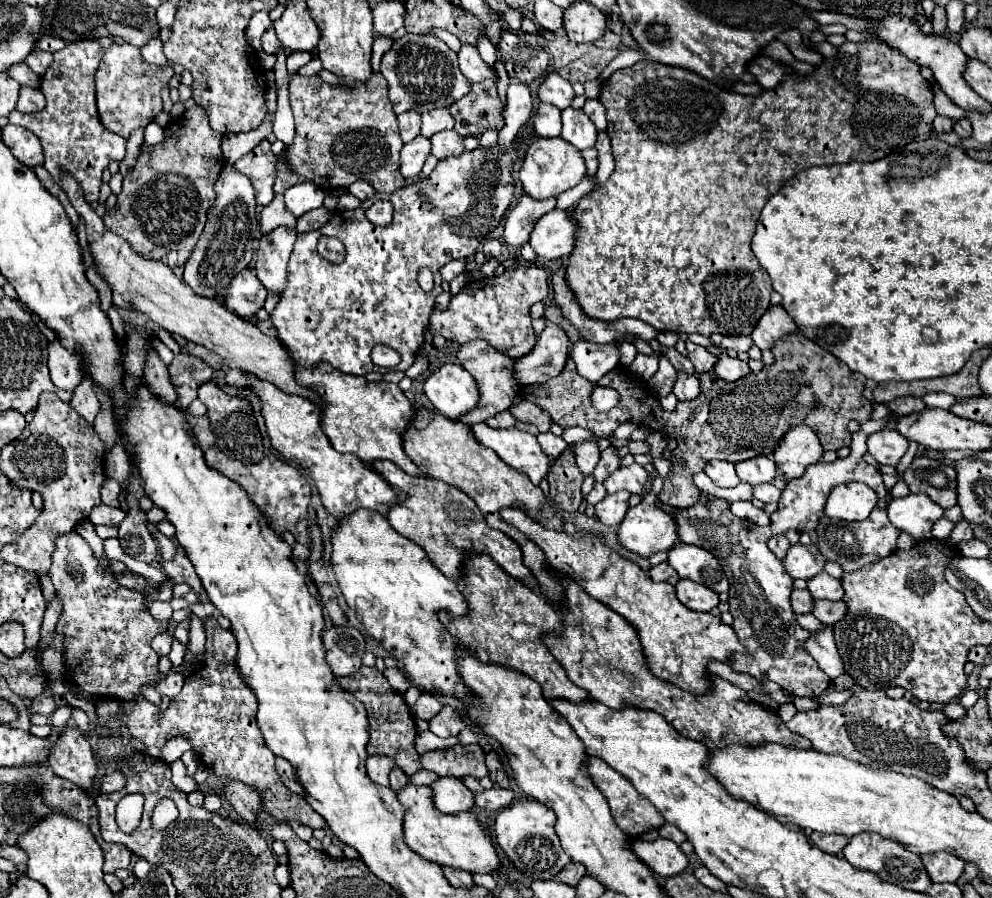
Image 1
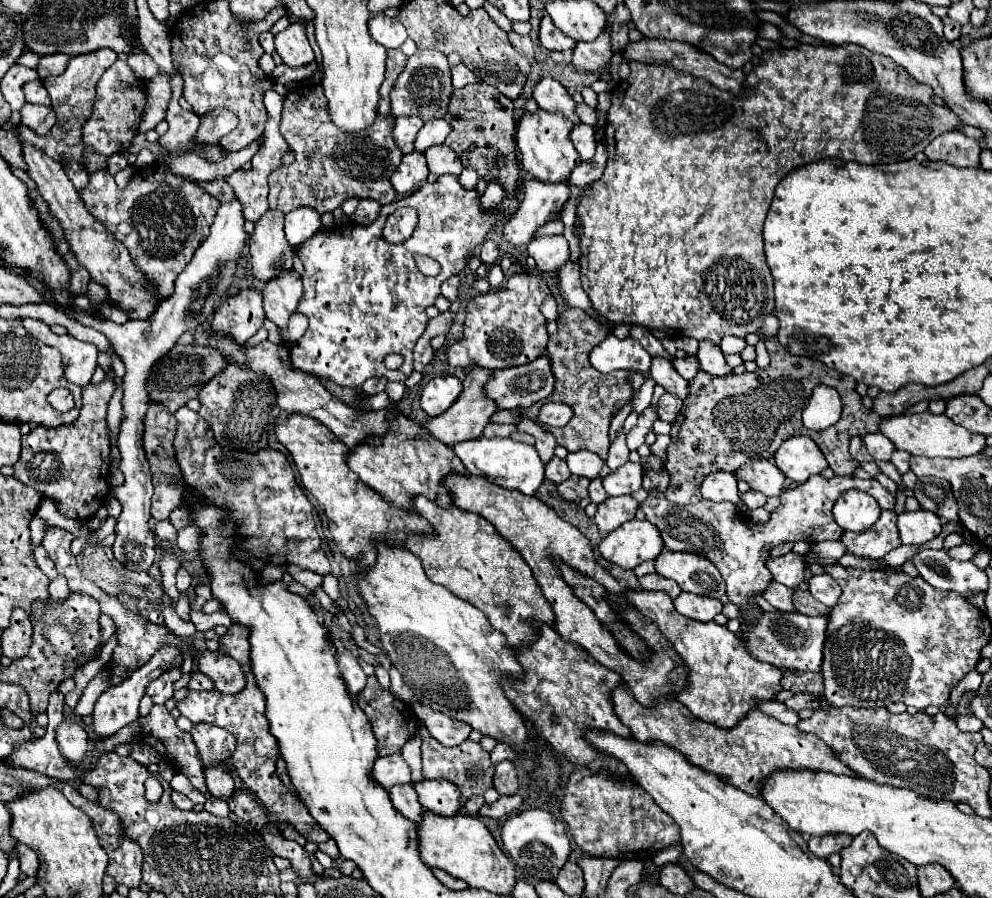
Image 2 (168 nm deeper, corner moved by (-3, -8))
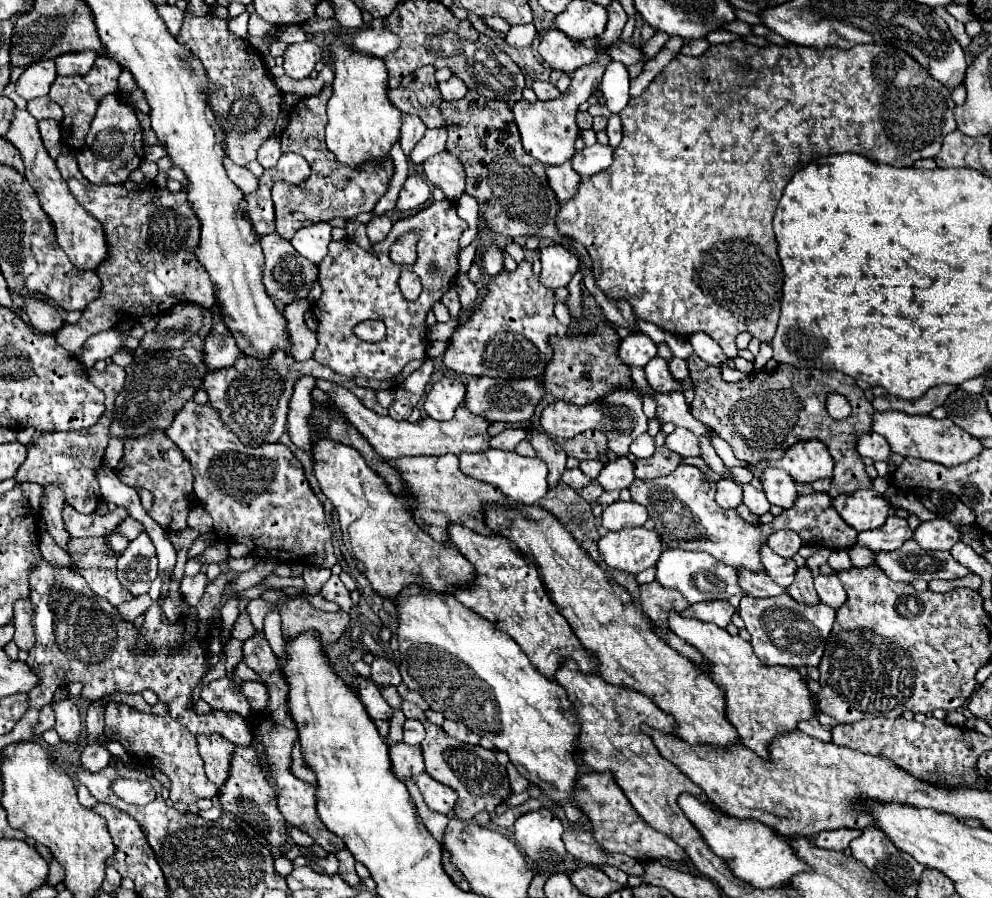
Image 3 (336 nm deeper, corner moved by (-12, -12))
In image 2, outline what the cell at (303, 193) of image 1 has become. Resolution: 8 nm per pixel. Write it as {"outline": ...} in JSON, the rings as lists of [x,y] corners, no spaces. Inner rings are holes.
{"outline":[[[297,208],[285,216],[285,238],[293,248],[305,244],[319,230],[321,214],[317,214],[313,208]]]}

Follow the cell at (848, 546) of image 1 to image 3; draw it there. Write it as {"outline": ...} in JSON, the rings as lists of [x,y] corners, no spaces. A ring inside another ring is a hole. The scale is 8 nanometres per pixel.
{"outline":[[[888,516],[886,524],[876,530],[860,532],[858,534],[858,544],[874,550],[874,552],[892,552],[900,548],[900,544],[908,542],[912,538],[912,530],[904,518],[898,516]]]}

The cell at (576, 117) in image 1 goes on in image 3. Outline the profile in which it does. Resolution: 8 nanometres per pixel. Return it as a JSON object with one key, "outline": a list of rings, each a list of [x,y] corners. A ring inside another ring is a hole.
{"outline":[[[598,142],[594,146],[584,146],[572,158],[572,168],[582,178],[590,178],[598,174],[600,170],[606,170],[610,164],[612,164],[612,148],[602,146]]]}

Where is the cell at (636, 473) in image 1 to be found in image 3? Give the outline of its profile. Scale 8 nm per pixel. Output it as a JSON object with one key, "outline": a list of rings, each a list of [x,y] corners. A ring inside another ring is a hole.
{"outline":[[[624,456],[618,458],[616,462],[610,460],[610,462],[602,468],[602,472],[600,472],[600,476],[598,476],[598,482],[602,484],[604,490],[624,490],[624,488],[630,488],[634,480],[636,480],[636,476],[634,476],[634,466],[632,466],[632,462],[630,462],[628,458],[624,458]]]}

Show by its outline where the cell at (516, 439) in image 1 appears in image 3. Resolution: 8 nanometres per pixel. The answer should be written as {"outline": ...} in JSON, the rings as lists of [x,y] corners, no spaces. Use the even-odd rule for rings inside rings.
{"outline":[[[490,448],[478,454],[460,454],[460,470],[476,480],[496,486],[506,498],[518,504],[536,504],[544,496],[544,492],[548,492],[548,484],[546,484],[548,468],[538,456],[528,458],[516,452],[504,452],[504,450]]]}

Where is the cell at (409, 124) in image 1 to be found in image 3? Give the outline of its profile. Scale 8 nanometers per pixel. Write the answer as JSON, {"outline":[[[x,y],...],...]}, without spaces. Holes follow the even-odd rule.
{"outline":[[[402,114],[402,130],[400,130],[400,146],[404,154],[408,156],[410,150],[416,146],[416,142],[424,136],[426,124],[412,114]]]}

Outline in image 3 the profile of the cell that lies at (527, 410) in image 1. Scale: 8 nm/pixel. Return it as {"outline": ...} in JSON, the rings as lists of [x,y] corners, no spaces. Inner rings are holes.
{"outline":[[[530,430],[528,440],[534,446],[536,454],[548,464],[548,488],[556,488],[562,472],[566,470],[566,454],[562,452],[560,444],[544,432]]]}

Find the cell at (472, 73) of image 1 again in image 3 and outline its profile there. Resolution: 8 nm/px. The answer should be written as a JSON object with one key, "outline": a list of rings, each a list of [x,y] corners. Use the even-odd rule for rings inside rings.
{"outline":[[[452,76],[446,82],[440,82],[440,94],[444,100],[458,100],[468,94],[468,86],[458,76]]]}

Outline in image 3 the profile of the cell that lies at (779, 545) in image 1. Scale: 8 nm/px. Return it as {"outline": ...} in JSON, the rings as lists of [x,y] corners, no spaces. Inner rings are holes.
{"outline":[[[778,530],[768,538],[768,546],[772,548],[772,552],[776,552],[782,558],[792,558],[798,554],[802,540],[796,532],[788,532],[788,530]]]}

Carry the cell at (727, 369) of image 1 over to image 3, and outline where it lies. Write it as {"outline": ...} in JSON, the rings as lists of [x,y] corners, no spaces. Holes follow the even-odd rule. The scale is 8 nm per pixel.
{"outline":[[[696,332],[690,336],[690,344],[694,348],[694,352],[706,362],[706,364],[712,364],[712,366],[720,366],[722,362],[726,362],[726,354],[722,352],[720,344],[716,344],[708,334],[704,332]]]}

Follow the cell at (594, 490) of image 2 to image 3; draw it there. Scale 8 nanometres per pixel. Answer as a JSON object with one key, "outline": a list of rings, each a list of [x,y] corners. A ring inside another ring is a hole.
{"outline":[[[594,480],[594,482],[590,482],[586,488],[582,488],[580,490],[580,496],[586,500],[586,502],[596,502],[598,500],[598,496],[602,494],[604,490],[600,488],[600,484]]]}

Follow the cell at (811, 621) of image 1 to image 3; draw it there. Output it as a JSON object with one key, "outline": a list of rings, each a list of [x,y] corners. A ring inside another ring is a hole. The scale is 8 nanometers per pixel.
{"outline":[[[664,550],[656,562],[656,580],[666,588],[682,592],[690,604],[710,602],[710,600],[730,600],[732,596],[740,596],[740,584],[736,584],[736,572],[704,552]]]}

